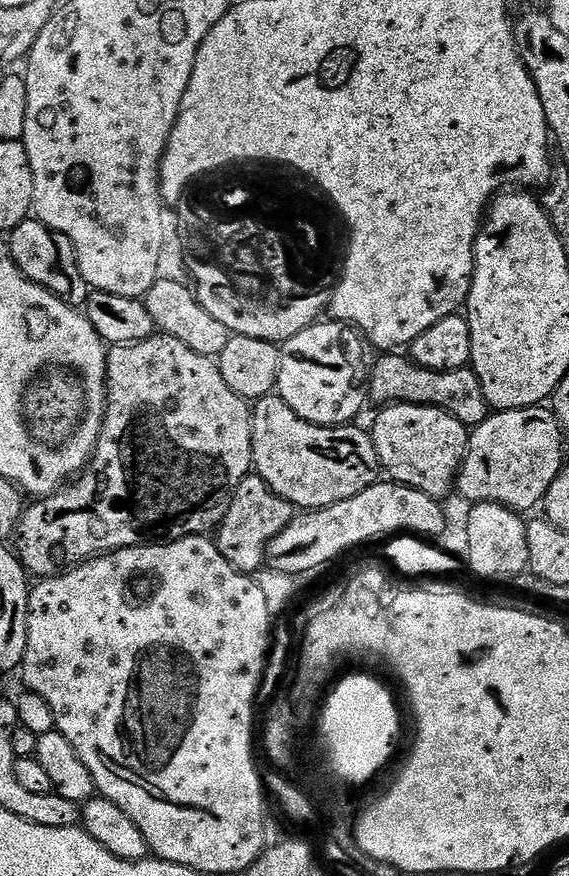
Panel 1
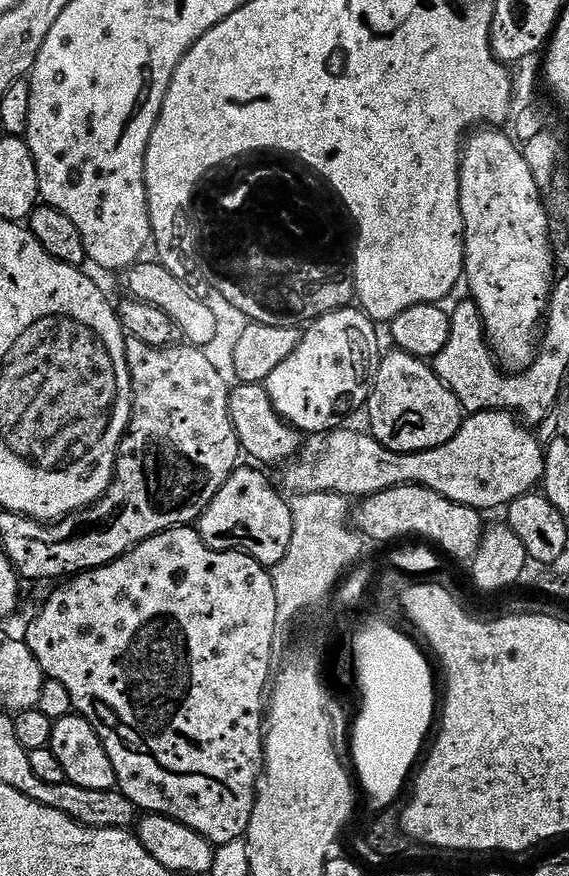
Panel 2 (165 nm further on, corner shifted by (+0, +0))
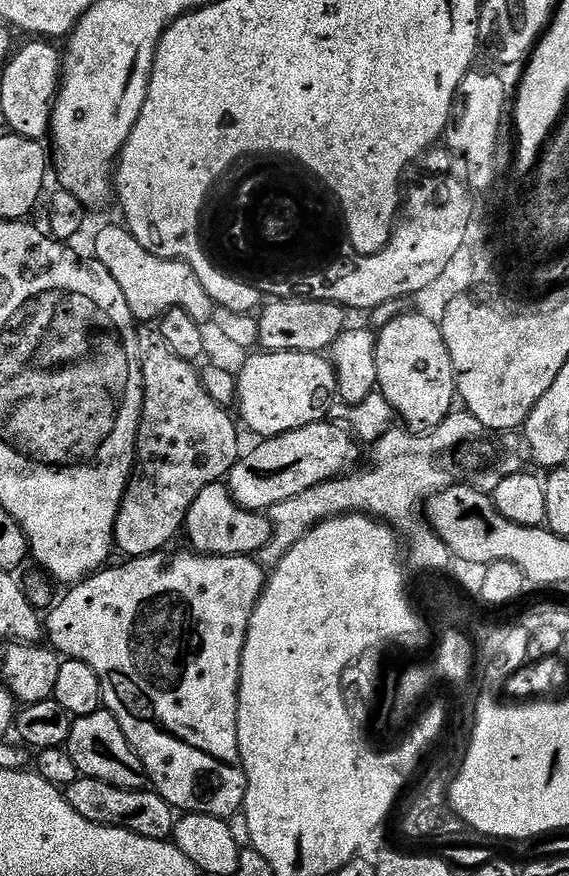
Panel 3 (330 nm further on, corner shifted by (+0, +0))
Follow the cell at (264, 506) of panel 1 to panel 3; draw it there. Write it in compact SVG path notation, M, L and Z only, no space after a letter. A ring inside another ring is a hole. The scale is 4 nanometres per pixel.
M227 483L206 486L190 506L184 519L183 531L197 553L206 556L252 556L260 552L271 540L272 528L267 515L250 512L236 503L228 491Z

